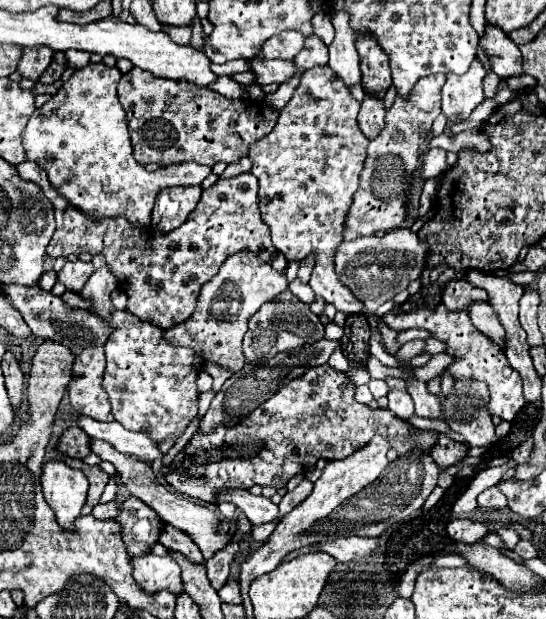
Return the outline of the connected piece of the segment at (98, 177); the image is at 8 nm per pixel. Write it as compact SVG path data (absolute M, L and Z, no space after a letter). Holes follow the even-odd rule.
M102 62L100 64L88 64L76 72L78 80L68 80L64 86L54 94L42 108L34 112L34 116L28 120L24 132L22 132L22 144L26 150L28 160L36 162L40 168L48 172L50 182L58 192L70 200L76 208L80 208L88 218L94 222L100 222L108 216L122 216L130 224L136 226L148 226L150 224L150 212L154 206L154 200L160 190L168 186L194 186L202 184L204 178L212 172L210 166L200 166L192 162L184 164L170 164L162 166L156 172L148 172L142 164L136 164L132 158L132 144L128 136L128 122L124 116L124 108L120 108L118 96L116 96L116 84L122 78L120 70L108 68ZM76 96L80 102L80 108L84 114L76 114Z

